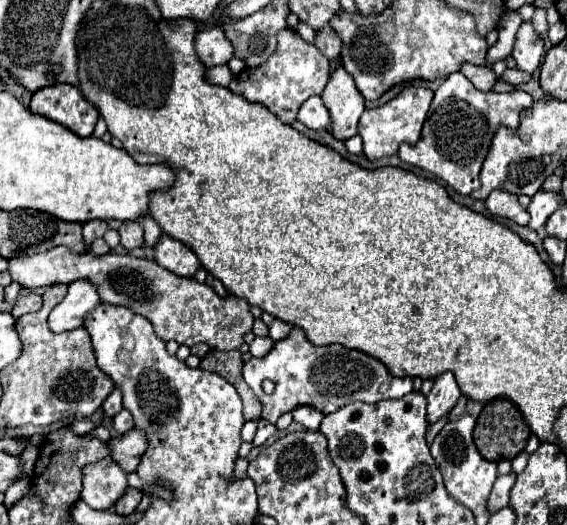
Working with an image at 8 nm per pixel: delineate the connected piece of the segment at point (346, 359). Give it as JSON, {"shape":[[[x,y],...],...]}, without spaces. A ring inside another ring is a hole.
{"shape":[[[297,326],[289,332],[285,340],[275,342],[267,356],[251,358],[249,362],[245,362],[243,378],[263,404],[261,416],[271,424],[275,424],[281,414],[291,412],[301,404],[307,404],[323,414],[331,414],[349,402],[361,400],[375,404],[387,398],[403,398],[413,390],[411,378],[391,376],[379,360],[359,350],[349,350],[341,344],[315,346],[305,338],[305,332]],[[265,378],[269,378],[275,384],[273,394],[265,394],[261,388],[261,382]]]}

